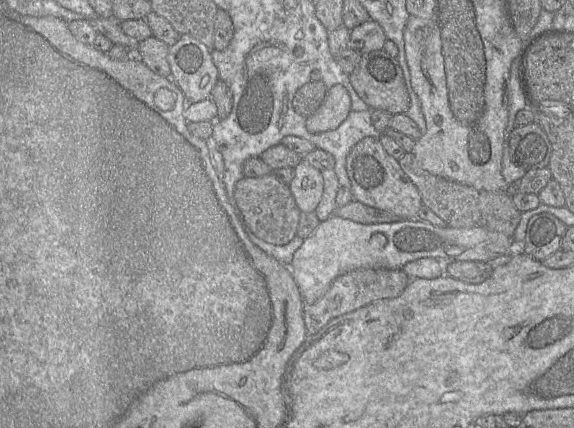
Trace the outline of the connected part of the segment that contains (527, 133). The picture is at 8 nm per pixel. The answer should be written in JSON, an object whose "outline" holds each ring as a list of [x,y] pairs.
{"outline":[[[533,121],[514,127],[509,136],[509,153],[513,163],[527,172],[548,166],[552,146],[541,125]]]}

